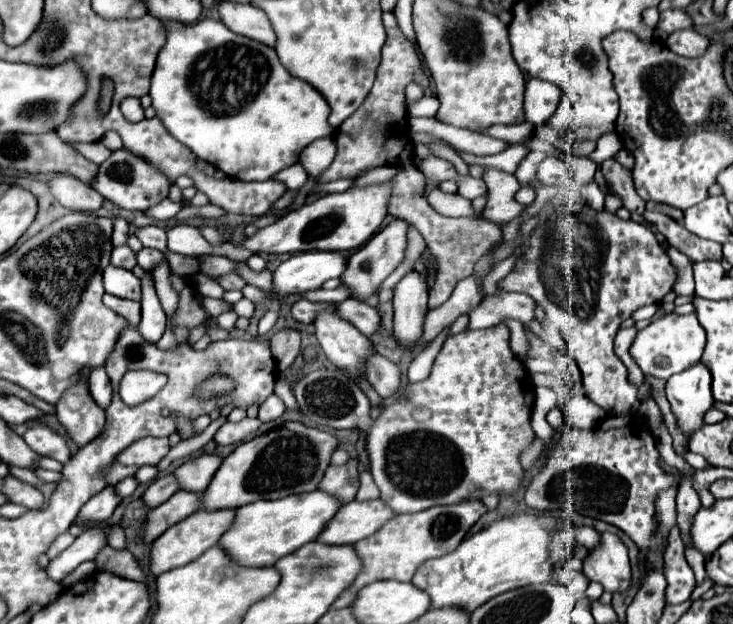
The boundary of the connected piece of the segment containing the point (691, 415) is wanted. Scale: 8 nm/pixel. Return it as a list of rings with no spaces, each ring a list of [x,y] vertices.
[[[703,362],[673,374],[665,384],[665,394],[677,416],[679,428],[689,436],[703,424],[703,414],[713,408],[711,372]]]

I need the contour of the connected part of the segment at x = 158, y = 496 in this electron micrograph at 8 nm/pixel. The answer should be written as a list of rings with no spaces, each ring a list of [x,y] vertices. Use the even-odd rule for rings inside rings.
[[[167,474],[153,480],[153,484],[143,492],[143,500],[149,508],[157,508],[159,504],[167,502],[175,492],[179,492],[179,484],[173,474]]]

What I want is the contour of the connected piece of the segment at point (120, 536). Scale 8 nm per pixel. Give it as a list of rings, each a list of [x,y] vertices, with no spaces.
[[[119,526],[111,528],[111,532],[109,532],[109,544],[115,550],[123,550],[125,548],[125,534],[123,534],[123,530]]]

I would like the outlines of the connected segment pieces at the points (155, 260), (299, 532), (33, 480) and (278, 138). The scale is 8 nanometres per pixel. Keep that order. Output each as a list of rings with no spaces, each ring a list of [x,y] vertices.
[[[143,248],[141,252],[135,254],[135,260],[143,270],[153,270],[161,262],[161,258],[163,258],[163,254],[153,248]]]
[[[323,490],[291,494],[275,502],[253,502],[237,510],[233,526],[221,536],[219,546],[241,566],[273,566],[279,558],[295,552],[307,542],[319,538],[329,520],[339,512],[343,502]]]
[[[8,465],[8,467],[9,467],[10,474],[15,476],[22,482],[29,483],[36,487],[45,484],[45,482],[43,482],[42,480],[39,480],[37,476],[35,476],[34,471],[32,470],[22,469],[11,465]]]
[[[213,18],[195,24],[163,24],[167,26],[167,44],[159,52],[149,92],[157,118],[181,144],[229,178],[245,182],[269,180],[279,170],[299,162],[299,154],[307,144],[333,132],[327,122],[329,104],[323,94],[305,80],[289,74],[279,62],[275,48],[239,36]]]

